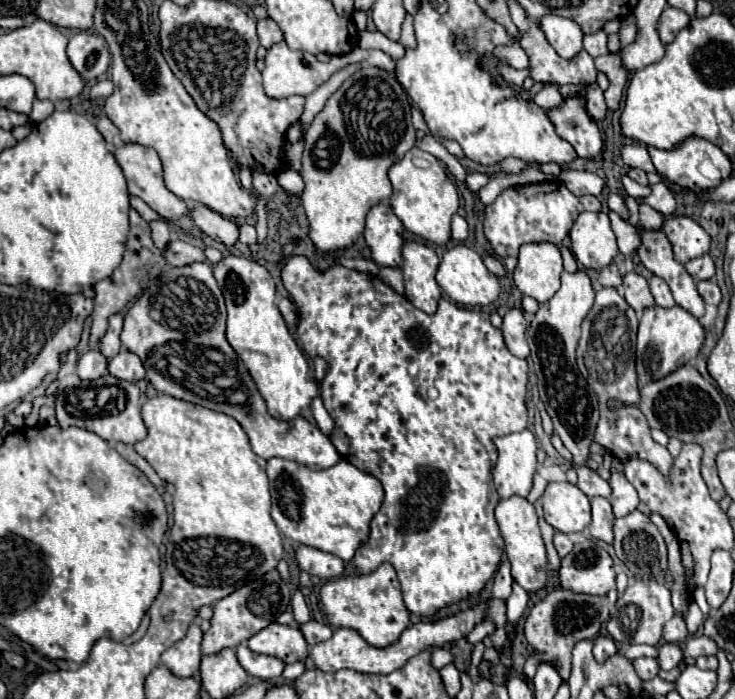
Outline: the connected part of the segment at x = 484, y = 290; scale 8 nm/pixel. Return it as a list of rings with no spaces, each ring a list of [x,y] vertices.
[[[459,243],[451,249],[445,251],[437,275],[435,275],[439,287],[447,293],[449,299],[453,299],[459,305],[467,305],[467,307],[477,307],[477,305],[487,305],[491,301],[497,299],[499,295],[499,281],[497,277],[483,265],[481,255],[477,251],[473,251],[471,247]]]

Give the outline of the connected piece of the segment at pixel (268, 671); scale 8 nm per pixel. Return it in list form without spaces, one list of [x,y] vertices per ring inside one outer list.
[[[241,643],[237,647],[237,657],[239,657],[239,663],[241,667],[253,675],[253,677],[259,677],[263,681],[273,681],[273,679],[279,679],[283,669],[285,669],[285,663],[281,663],[281,659],[277,657],[271,657],[271,655],[259,655],[259,653],[253,653],[245,643]]]

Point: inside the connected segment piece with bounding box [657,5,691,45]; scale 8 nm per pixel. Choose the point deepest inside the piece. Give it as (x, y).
(672, 20)

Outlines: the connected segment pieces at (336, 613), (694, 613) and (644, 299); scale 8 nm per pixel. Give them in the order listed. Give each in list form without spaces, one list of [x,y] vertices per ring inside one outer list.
[[[381,563],[381,567],[377,567],[373,573],[329,579],[321,585],[319,597],[331,627],[351,627],[375,647],[387,647],[395,643],[399,635],[409,627],[409,611],[403,603],[401,587],[391,563]]]
[[[691,596],[689,601],[689,615],[687,615],[685,623],[687,623],[687,631],[689,631],[689,635],[697,633],[697,631],[699,631],[699,625],[703,623],[703,613],[701,613],[701,609],[697,607],[697,603],[695,603],[693,596]]]
[[[627,273],[623,277],[623,287],[625,287],[625,299],[635,311],[655,305],[655,299],[653,299],[653,295],[649,291],[649,285],[647,285],[643,275]]]

